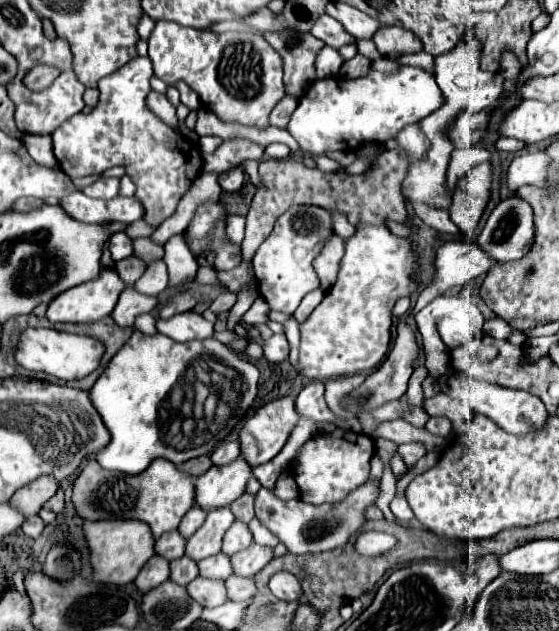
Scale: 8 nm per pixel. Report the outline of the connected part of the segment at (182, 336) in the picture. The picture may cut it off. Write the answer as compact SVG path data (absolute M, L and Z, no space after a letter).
M183 312L183 314L175 314L169 320L157 320L157 332L165 334L177 342L187 342L187 340L203 340L213 336L213 322L205 320L201 314L197 312Z

